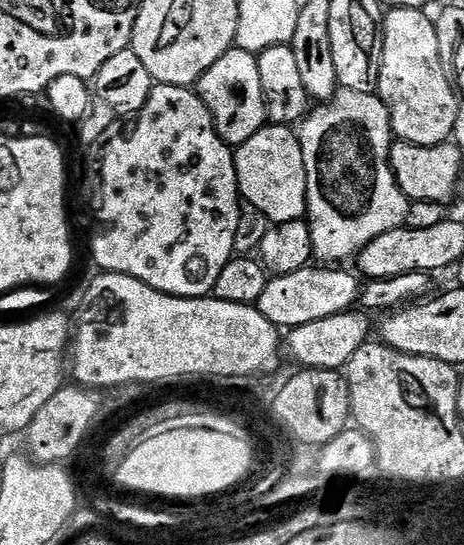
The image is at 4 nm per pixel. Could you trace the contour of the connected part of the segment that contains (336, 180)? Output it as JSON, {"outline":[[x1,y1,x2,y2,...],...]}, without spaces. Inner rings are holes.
{"outline":[[341,88,334,93,331,102,318,103,306,115,299,135,303,166,307,166,307,223,311,230,313,254,318,261,352,261,375,238,404,225,411,202,403,190,399,190,389,165,389,150,395,137,389,111,380,96]]}

